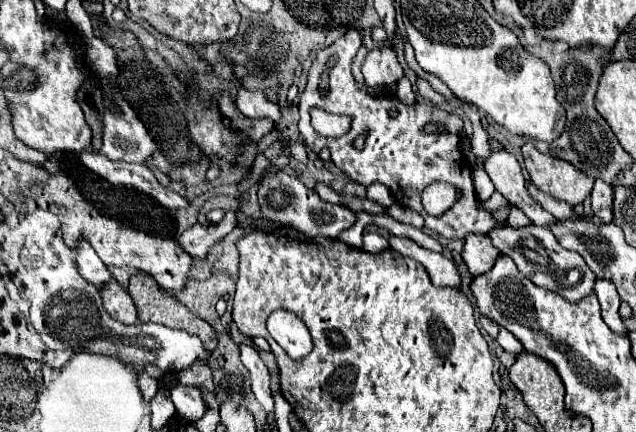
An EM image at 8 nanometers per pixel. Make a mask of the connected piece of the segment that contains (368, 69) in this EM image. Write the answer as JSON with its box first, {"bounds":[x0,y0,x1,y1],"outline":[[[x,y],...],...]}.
{"bounds":[363,46,401,86],"outline":[[[391,46],[375,48],[367,54],[363,64],[363,78],[367,86],[383,86],[391,84],[391,76],[401,78],[401,64],[397,62],[397,54]]]}

